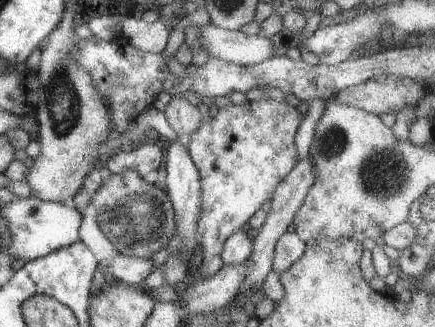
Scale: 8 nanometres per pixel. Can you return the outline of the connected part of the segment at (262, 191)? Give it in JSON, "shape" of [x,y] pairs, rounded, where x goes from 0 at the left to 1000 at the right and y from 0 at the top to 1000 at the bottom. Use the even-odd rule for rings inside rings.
{"shape":[[[625,300],[566,309],[554,324],[524,318],[520,330],[501,336],[497,355],[469,355],[464,385],[430,425],[434,468],[455,511],[464,569],[464,624],[460,667],[451,685],[455,740],[467,752],[467,804],[453,826],[460,856],[492,844],[513,817],[510,768],[522,728],[538,709],[568,700],[575,664],[630,606],[639,563],[667,532],[667,520],[685,495],[685,453],[676,440],[680,404],[690,391],[699,349],[678,324],[660,312],[639,312]]]}

